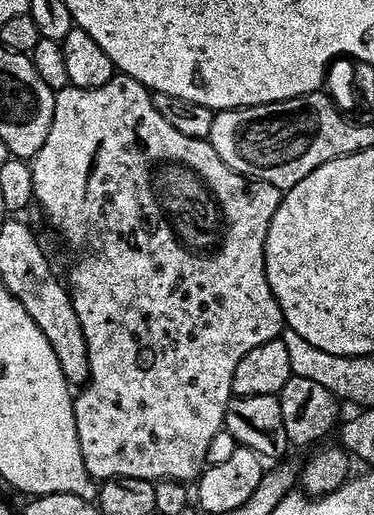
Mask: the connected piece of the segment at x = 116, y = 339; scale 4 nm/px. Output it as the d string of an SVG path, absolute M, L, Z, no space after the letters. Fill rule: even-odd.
M119 72L113 73L112 78L98 88L78 88L69 84L55 91L54 120L50 120L46 144L42 144L42 148L38 148L36 155L30 159L34 176L32 196L35 205L44 209L49 224L68 241L74 253L80 254L66 277L66 285L72 296L74 312L78 312L78 324L82 324L82 336L86 336L86 356L90 356L88 380L75 395L72 404L78 444L82 448L82 464L86 464L89 478L141 478L153 484L169 478L188 484L199 479L209 461L208 449L216 433L224 430L226 404L234 397L232 381L238 360L242 360L250 348L258 348L258 344L281 337L285 329L284 317L266 280L264 267L266 232L270 228L270 220L274 220L282 192L274 184L257 182L230 168L222 156L214 152L211 142L178 132L178 128L173 128L163 118L162 112L154 108L152 95L153 91L141 82Z

